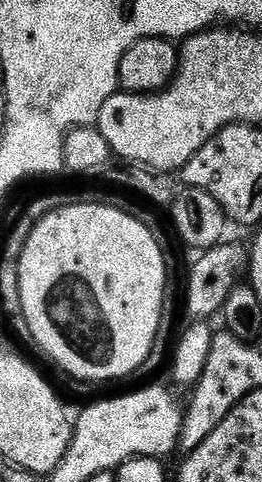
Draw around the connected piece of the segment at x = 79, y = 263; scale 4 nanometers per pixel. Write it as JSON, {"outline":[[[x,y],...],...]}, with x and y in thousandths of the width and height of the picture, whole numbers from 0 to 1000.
{"outline":[[[336,415],[282,417],[271,427],[244,427],[172,444],[134,465],[134,473],[103,490],[73,531],[73,614],[80,616],[80,660],[111,674],[111,693],[141,707],[141,718],[221,759],[252,768],[279,784],[313,784],[324,793],[416,793],[427,784],[477,784],[519,778],[561,747],[576,722],[592,714],[592,697],[607,689],[607,656],[622,647],[622,614],[630,612],[630,533],[592,498],[592,490],[515,448],[469,440],[454,432],[424,432],[393,423],[363,423]]]}

